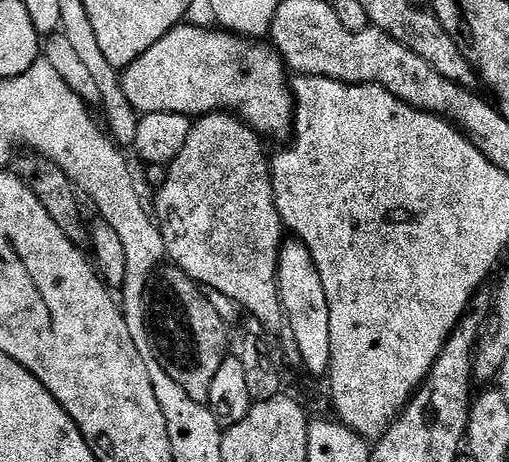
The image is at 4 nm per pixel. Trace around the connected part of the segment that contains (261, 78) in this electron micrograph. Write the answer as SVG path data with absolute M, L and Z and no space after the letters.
M180 24L172 28L157 44L153 44L137 60L122 71L121 79L125 100L140 115L169 112L202 116L216 112L230 112L243 119L256 134L279 134L293 126L293 90L283 59L270 46L259 40L244 38L222 28L208 28Z

